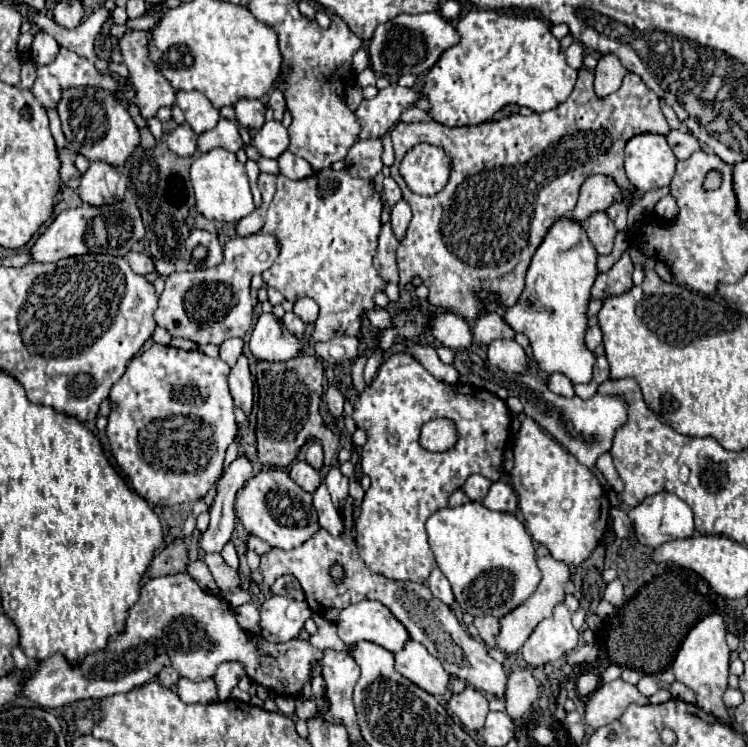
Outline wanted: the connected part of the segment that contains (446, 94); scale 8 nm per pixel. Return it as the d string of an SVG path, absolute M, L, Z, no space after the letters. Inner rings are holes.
M472 10L458 20L456 30L460 34L460 44L448 48L448 52L442 52L440 60L422 80L422 96L430 102L428 116L436 122L446 126L482 124L492 120L492 116L506 104L518 104L528 106L534 112L546 112L570 96L578 72L566 64L566 56L558 40L550 34L550 24L544 18L510 16L494 10Z

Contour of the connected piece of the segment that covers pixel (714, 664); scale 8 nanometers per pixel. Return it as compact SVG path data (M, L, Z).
M708 614L688 632L672 662L676 680L686 684L696 694L698 706L704 712L714 714L718 720L724 720L724 724L732 724L730 714L722 702L722 694L728 688L728 660L730 650L726 646L726 624L720 614Z

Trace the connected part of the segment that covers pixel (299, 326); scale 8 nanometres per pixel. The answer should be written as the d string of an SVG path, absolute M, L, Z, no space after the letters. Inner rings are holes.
M286 312L282 318L282 324L288 328L288 332L292 332L294 336L302 336L306 332L306 324L294 314L294 312Z

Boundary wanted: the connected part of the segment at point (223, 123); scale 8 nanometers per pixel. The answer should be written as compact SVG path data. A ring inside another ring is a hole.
M220 118L216 128L202 132L198 136L198 150L210 152L212 148L226 148L228 152L238 152L242 148L242 138L238 134L238 124L226 118Z

